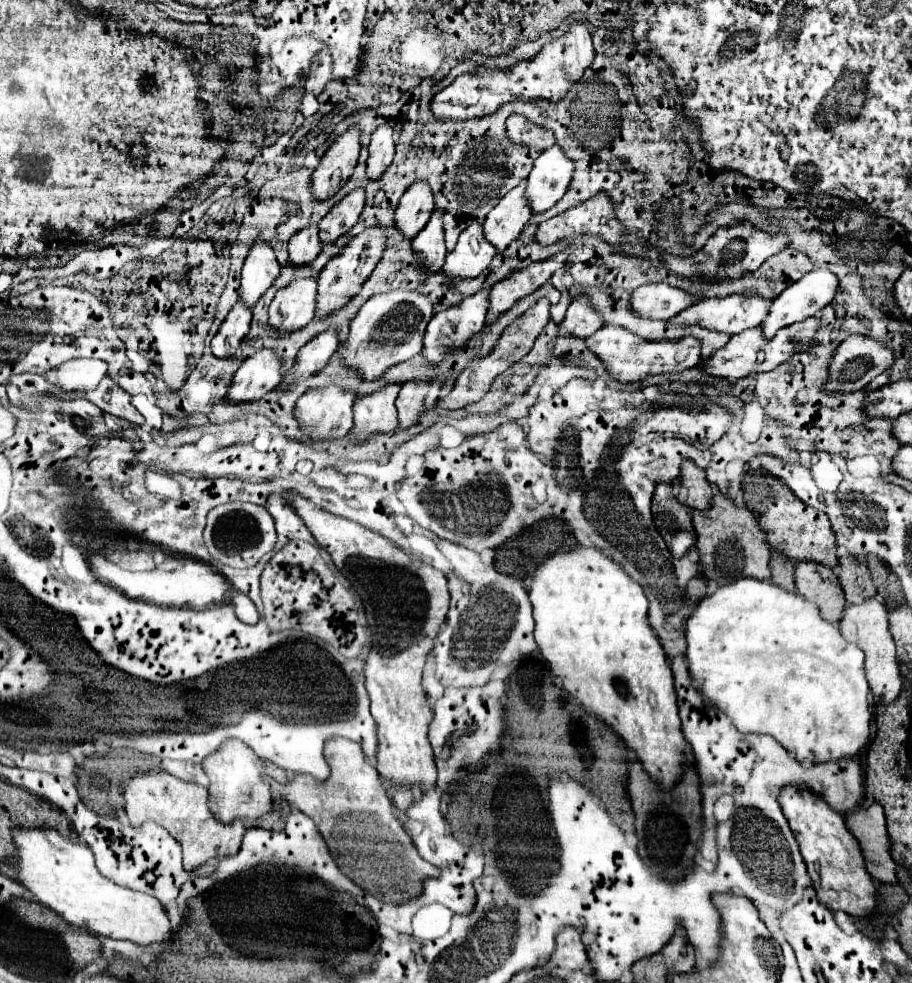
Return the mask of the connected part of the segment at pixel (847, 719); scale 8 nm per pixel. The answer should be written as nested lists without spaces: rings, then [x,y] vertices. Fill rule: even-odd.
[[[742,578],[736,580],[732,584],[720,586],[712,596],[704,598],[698,602],[698,606],[694,608],[692,616],[684,622],[684,630],[686,630],[686,642],[688,642],[688,650],[686,650],[686,660],[688,660],[688,668],[690,674],[696,682],[700,682],[700,690],[702,694],[724,714],[728,714],[732,718],[732,722],[738,726],[740,732],[756,732],[756,734],[770,734],[774,736],[788,752],[794,752],[798,762],[812,762],[812,764],[820,764],[820,762],[836,762],[840,758],[854,758],[858,756],[870,742],[870,720],[872,720],[872,712],[870,712],[870,700],[868,700],[868,680],[864,674],[864,654],[862,650],[844,640],[844,636],[840,634],[836,624],[826,622],[820,614],[818,608],[810,602],[806,602],[798,592],[788,592],[780,586],[774,586],[772,582],[758,582],[754,578]]]

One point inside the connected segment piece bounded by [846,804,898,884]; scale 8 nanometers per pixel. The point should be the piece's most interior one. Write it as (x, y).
(868, 826)

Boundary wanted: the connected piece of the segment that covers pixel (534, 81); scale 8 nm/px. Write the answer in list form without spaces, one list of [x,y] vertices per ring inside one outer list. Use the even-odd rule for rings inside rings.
[[[574,22],[570,32],[560,36],[556,42],[546,44],[538,52],[538,56],[530,62],[518,62],[508,72],[498,72],[492,68],[478,68],[474,74],[464,74],[456,78],[448,88],[440,90],[432,102],[430,112],[436,120],[470,120],[470,118],[484,118],[496,114],[504,104],[526,100],[538,104],[540,100],[548,100],[552,104],[560,102],[574,82],[578,82],[584,70],[594,60],[592,38],[584,24]]]

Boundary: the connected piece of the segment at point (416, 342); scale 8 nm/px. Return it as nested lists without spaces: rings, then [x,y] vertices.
[[[394,290],[388,294],[380,294],[378,298],[370,298],[360,308],[358,316],[350,324],[348,340],[340,344],[336,352],[340,354],[342,364],[354,368],[362,380],[378,380],[390,366],[410,360],[422,350],[422,338],[430,318],[432,304],[418,292]]]

